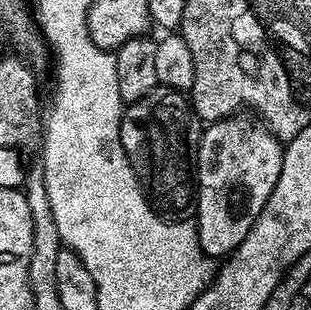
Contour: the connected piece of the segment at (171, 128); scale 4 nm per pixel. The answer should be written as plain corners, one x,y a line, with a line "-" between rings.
157,86
154,91
147,93
147,97
143,97
139,101
128,104
121,112
121,144
127,153
127,161
131,165
131,169
135,173
135,177
139,181
141,191
145,194
146,199
158,212
169,213
165,211
185,211
190,210
191,204
195,199
195,176
197,174
197,147
201,144
201,133
203,130
202,120
197,118
193,112
190,100
186,98
180,91
173,91
170,87

